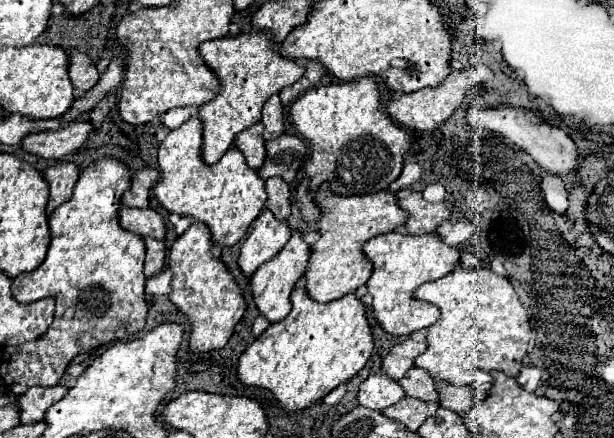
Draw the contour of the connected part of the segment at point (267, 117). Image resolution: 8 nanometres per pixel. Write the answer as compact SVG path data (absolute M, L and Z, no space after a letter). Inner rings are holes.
M278 94L270 96L270 100L264 104L260 122L266 128L264 130L264 138L266 140L274 140L274 138L284 134L284 124L286 124L286 120L284 120L284 106L282 106Z

